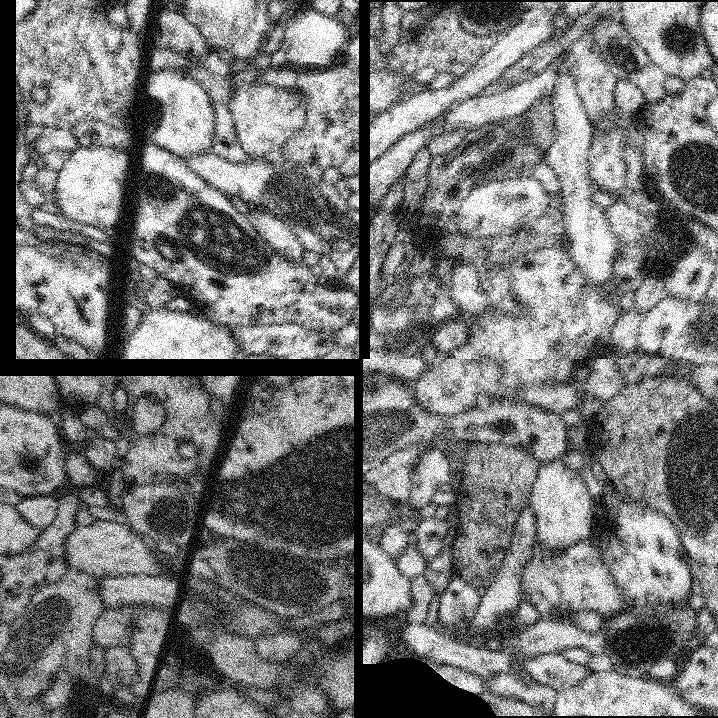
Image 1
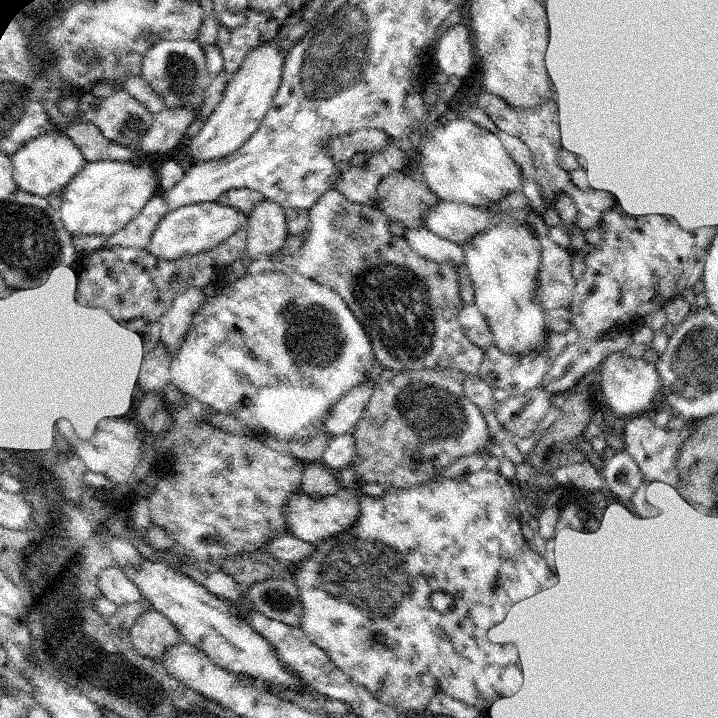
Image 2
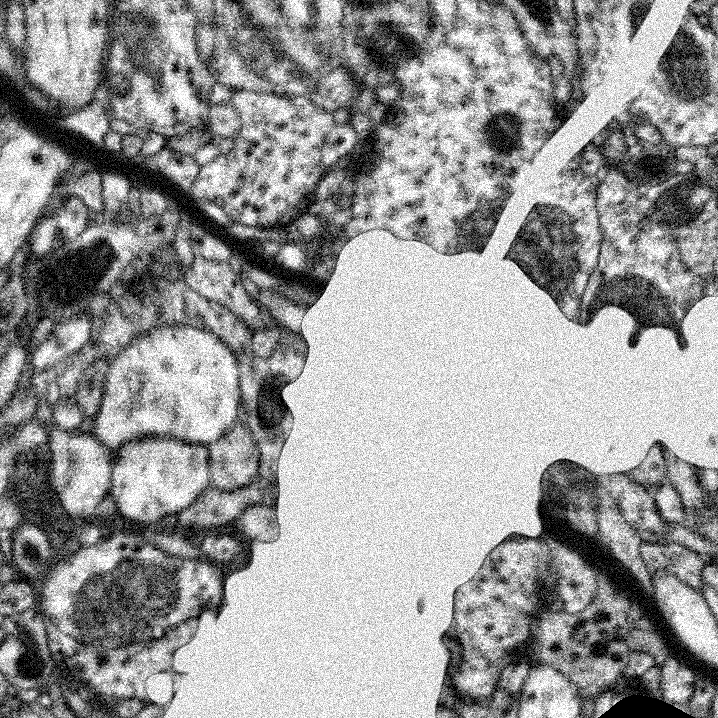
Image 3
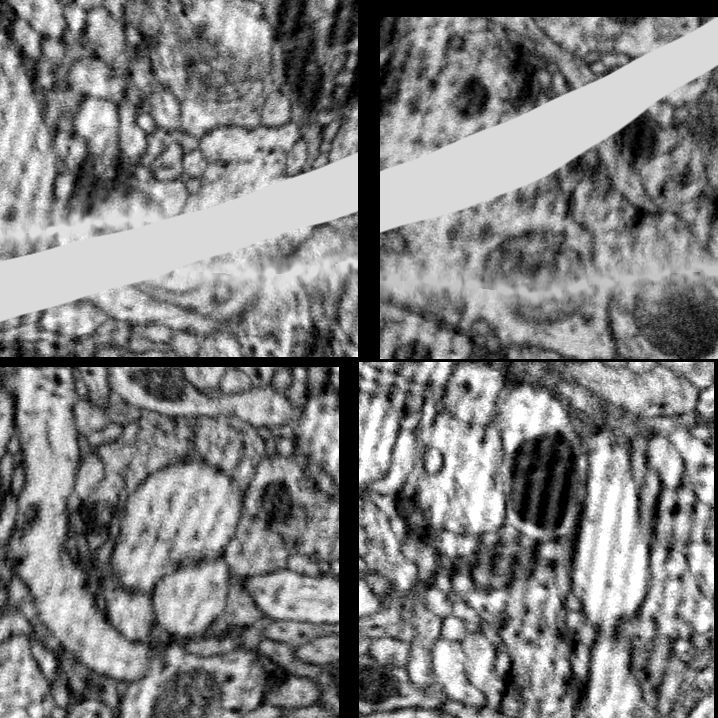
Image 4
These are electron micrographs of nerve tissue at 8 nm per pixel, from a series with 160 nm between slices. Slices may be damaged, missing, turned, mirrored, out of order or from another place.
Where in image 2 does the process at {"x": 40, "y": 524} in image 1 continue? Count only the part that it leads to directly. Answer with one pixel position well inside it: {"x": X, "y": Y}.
{"x": 357, "y": 62}

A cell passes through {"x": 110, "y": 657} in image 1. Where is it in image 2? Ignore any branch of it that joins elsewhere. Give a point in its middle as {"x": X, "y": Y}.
{"x": 358, "y": 184}

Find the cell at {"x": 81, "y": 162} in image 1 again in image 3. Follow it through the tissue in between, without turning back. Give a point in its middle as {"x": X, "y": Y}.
{"x": 187, "y": 383}

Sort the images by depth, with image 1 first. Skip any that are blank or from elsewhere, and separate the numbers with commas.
1, 2, 3, 4

